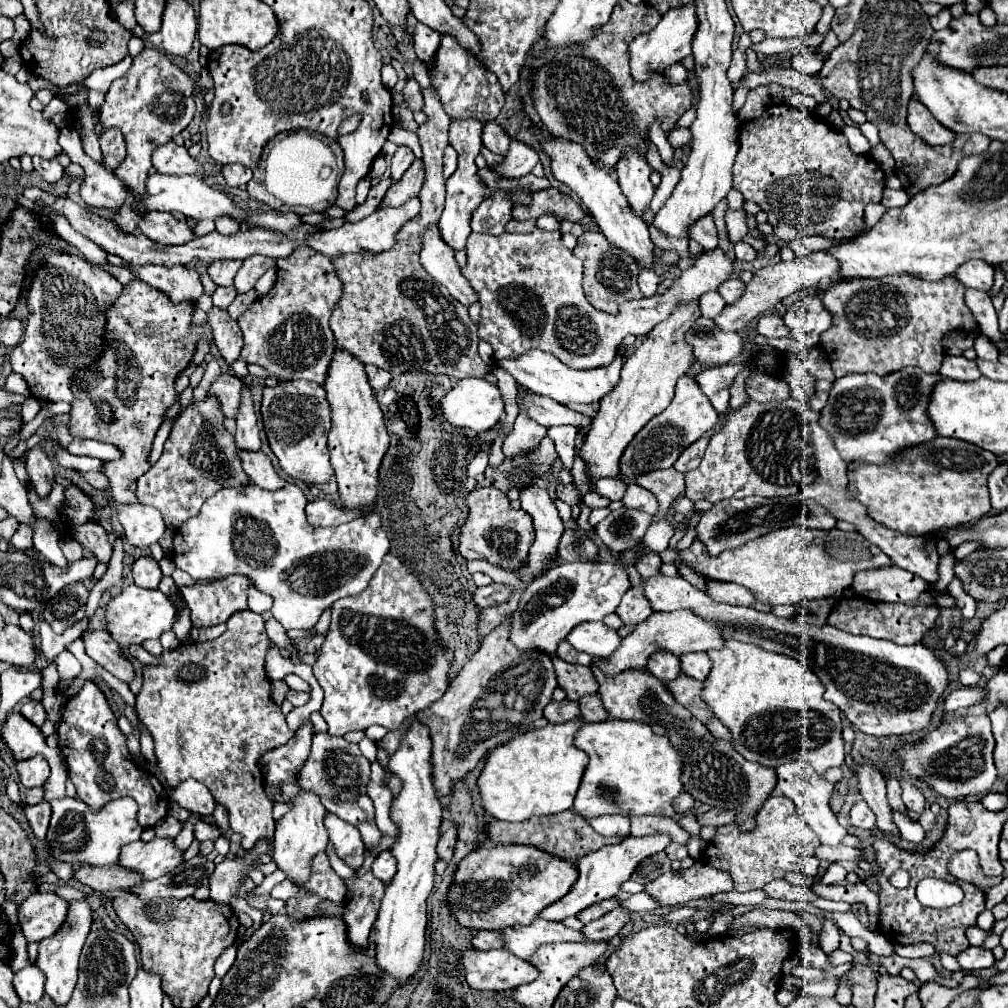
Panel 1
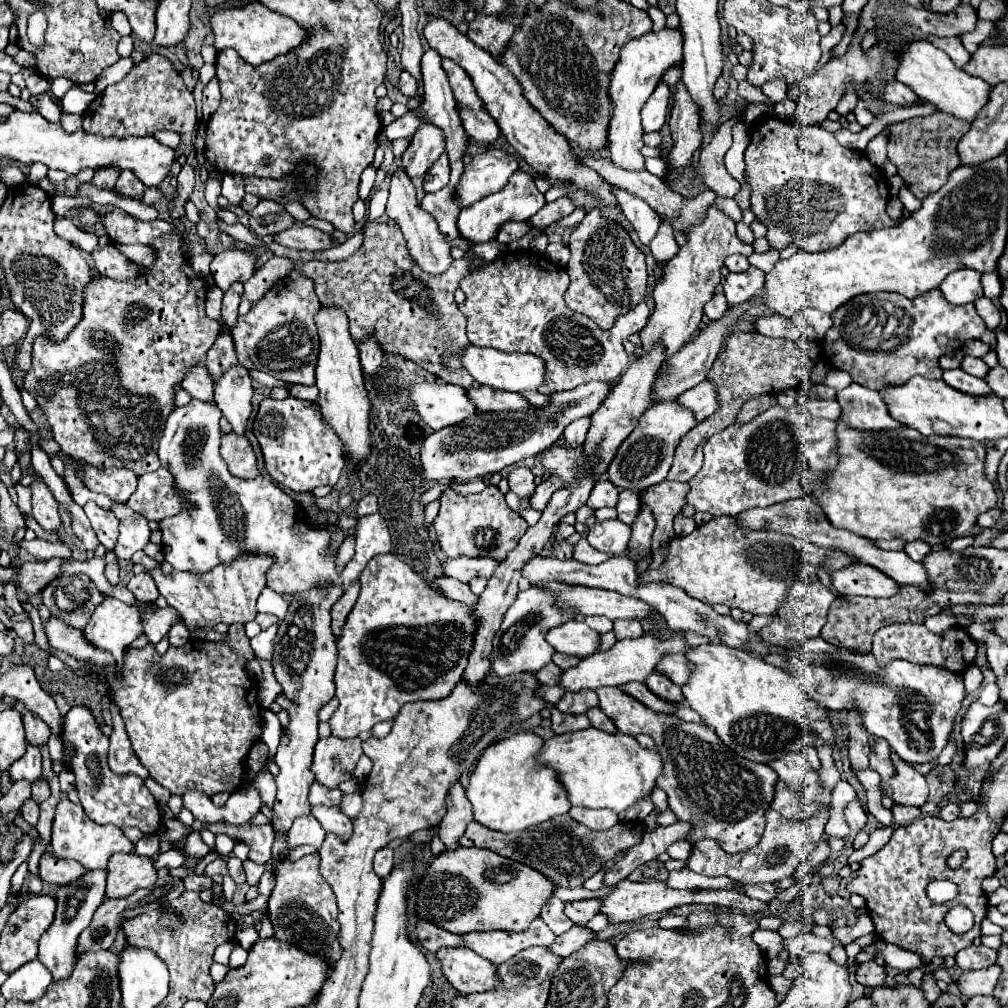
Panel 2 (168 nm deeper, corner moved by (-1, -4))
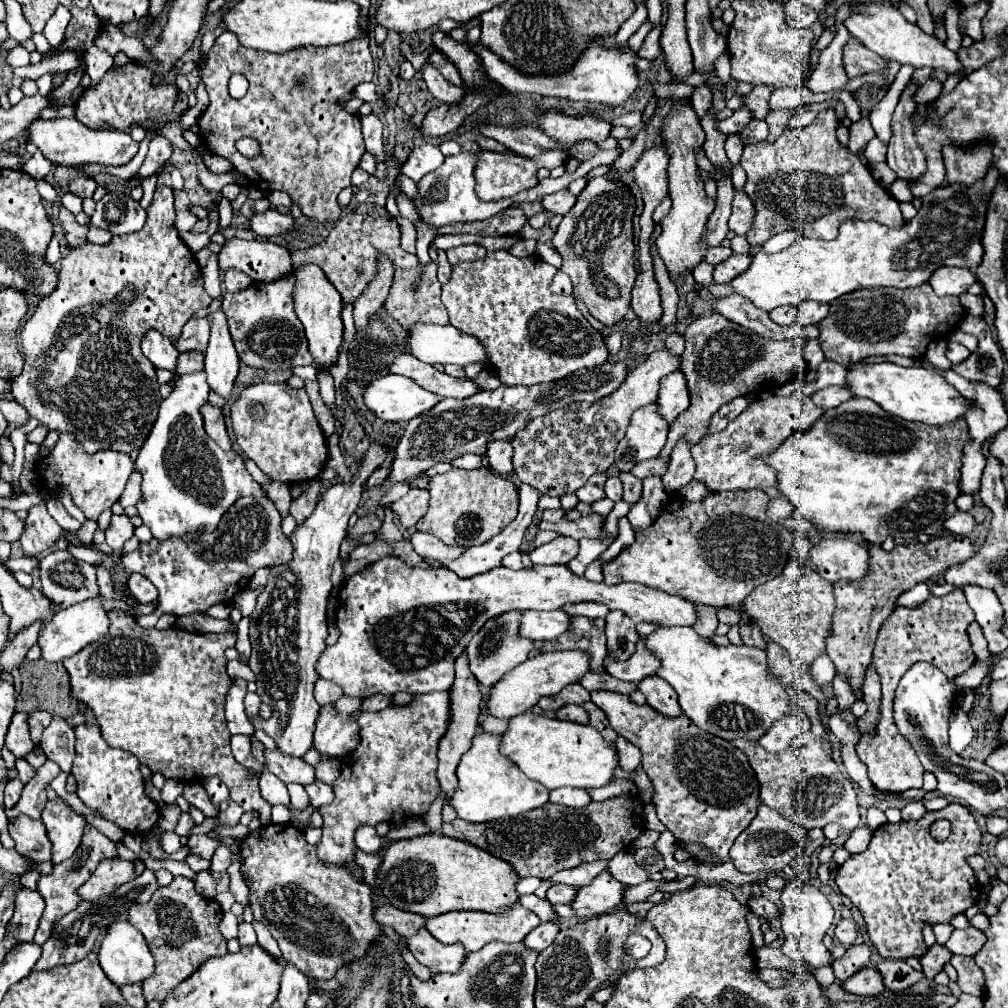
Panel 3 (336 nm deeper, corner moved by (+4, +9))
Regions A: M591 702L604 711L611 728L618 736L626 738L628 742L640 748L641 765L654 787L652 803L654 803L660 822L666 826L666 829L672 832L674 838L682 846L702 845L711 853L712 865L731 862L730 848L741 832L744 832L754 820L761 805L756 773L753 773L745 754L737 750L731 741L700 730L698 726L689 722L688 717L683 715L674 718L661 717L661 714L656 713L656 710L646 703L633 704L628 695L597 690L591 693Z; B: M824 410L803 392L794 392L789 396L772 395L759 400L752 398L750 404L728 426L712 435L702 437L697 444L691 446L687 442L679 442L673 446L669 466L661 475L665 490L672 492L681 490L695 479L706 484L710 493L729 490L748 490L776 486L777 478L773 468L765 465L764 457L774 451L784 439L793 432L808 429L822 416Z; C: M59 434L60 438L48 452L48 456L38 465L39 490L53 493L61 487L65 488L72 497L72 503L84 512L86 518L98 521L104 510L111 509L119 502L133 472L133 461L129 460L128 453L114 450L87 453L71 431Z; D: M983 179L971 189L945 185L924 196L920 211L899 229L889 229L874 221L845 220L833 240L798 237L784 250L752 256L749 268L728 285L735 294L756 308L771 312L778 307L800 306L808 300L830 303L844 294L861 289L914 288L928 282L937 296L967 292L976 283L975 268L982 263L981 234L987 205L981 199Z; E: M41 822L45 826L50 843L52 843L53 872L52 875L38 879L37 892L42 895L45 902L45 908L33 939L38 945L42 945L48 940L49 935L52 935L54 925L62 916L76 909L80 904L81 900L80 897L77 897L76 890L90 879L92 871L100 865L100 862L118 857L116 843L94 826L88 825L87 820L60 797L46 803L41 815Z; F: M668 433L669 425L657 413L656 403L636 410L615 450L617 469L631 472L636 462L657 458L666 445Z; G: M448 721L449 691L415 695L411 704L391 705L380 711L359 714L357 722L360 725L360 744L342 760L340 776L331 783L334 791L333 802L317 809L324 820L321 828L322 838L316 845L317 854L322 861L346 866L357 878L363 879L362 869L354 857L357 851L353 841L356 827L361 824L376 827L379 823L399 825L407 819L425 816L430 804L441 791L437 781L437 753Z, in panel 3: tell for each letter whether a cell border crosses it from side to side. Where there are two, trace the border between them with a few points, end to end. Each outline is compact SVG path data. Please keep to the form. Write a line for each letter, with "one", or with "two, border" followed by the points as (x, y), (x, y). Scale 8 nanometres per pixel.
A: one
B: two, border (691, 447), (690, 454), (695, 464), (694, 478)
C: one
D: two, border (973, 270), (971, 268), (941, 265), (929, 276), (928, 281)
E: two, border (87, 824), (83, 828), (79, 843), (71, 856), (53, 865)
F: one
G: one

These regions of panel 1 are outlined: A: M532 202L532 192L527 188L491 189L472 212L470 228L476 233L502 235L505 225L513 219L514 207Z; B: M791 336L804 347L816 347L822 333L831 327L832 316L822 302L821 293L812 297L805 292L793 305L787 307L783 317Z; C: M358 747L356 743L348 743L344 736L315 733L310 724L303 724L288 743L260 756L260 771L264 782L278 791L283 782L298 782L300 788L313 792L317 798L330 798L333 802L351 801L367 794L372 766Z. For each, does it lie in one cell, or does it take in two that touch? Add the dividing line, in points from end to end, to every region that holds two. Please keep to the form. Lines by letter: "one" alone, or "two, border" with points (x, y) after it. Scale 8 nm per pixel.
A: one
B: one
C: two, border (315, 733), (311, 738), (309, 755), (296, 776), (298, 781)

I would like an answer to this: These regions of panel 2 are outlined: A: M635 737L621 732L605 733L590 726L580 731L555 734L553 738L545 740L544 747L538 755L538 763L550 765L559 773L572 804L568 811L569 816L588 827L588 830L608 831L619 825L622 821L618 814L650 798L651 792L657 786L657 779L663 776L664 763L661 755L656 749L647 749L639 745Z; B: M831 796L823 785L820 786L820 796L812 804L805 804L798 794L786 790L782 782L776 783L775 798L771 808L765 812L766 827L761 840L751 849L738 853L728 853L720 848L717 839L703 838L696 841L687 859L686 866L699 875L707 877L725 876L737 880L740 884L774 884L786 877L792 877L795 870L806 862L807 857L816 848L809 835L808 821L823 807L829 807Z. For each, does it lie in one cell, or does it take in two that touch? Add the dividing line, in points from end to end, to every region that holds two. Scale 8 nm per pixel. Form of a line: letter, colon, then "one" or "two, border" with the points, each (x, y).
A: two, border (572, 806), (583, 806), (586, 808), (606, 807), (617, 814)
B: two, border (771, 808), (774, 808), (787, 818), (795, 818), (806, 822)

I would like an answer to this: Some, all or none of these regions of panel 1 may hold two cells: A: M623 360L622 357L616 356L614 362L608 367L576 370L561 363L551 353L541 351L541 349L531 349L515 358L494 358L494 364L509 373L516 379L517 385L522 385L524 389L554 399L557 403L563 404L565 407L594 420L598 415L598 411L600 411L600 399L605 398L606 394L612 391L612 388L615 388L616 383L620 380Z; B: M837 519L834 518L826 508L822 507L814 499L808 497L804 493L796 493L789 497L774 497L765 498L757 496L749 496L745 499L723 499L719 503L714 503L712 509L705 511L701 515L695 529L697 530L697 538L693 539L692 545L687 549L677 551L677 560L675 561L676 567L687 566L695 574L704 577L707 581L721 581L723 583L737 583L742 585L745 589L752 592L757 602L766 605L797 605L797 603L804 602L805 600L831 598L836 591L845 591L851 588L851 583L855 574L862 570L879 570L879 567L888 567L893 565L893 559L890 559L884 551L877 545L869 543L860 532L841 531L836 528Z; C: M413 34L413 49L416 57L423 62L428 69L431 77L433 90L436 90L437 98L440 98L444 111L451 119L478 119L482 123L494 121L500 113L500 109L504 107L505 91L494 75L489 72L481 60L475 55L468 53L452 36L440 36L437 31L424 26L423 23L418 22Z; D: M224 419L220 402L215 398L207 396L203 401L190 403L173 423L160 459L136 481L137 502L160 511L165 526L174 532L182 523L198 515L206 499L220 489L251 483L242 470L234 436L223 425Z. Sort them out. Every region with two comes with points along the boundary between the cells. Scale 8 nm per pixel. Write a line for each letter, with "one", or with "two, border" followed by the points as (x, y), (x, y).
A: two, border (561, 403), (580, 403), (598, 403)
B: two, border (835, 528), (811, 529), (795, 524), (776, 528), (717, 555), (711, 555), (697, 537)
C: two, border (441, 36), (435, 53), (430, 69)
D: one

